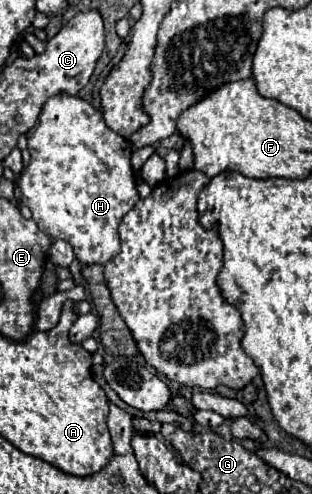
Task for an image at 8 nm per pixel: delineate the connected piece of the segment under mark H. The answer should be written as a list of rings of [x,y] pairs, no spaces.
[[[60,93],[46,101],[38,125],[28,137],[28,151],[30,163],[24,167],[18,179],[18,187],[22,193],[22,203],[32,211],[32,219],[42,233],[48,233],[48,237],[68,241],[74,247],[76,259],[80,263],[104,265],[120,251],[118,225],[140,199],[134,183],[130,141],[108,129],[102,113],[88,101],[76,95]]]

